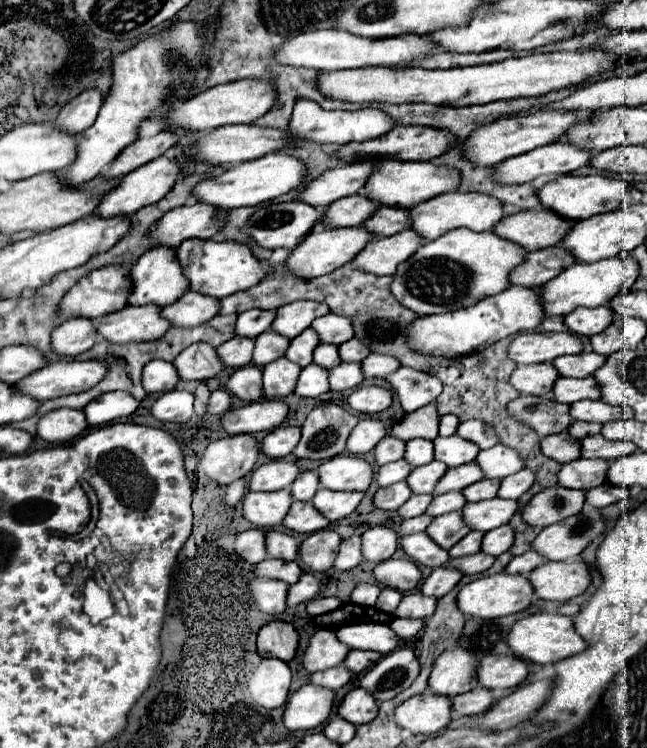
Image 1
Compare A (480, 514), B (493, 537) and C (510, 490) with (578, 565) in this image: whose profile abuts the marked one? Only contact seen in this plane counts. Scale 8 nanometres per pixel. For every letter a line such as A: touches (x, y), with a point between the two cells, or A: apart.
A: apart
B: apart
C: apart

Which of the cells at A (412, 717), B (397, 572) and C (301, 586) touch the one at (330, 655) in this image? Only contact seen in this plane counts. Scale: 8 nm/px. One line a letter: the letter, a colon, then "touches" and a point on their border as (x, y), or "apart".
A: apart
B: apart
C: apart

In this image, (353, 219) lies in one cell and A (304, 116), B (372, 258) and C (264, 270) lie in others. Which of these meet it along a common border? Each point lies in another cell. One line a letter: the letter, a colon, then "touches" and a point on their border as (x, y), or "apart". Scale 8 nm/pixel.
A: apart
B: apart
C: apart

